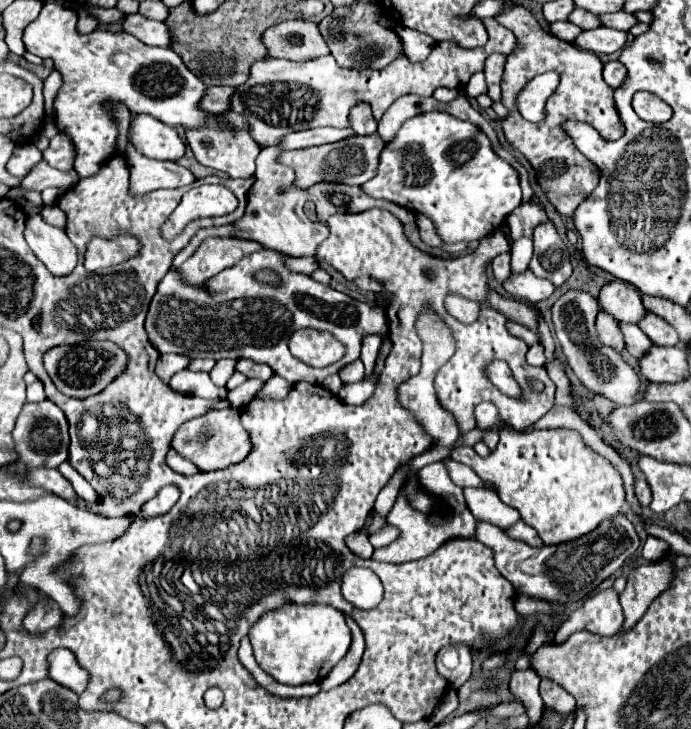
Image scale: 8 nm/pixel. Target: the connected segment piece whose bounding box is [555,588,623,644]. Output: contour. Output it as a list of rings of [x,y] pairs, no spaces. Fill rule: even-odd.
[[[613,588],[597,592],[595,596],[587,598],[579,610],[571,614],[571,618],[557,630],[555,644],[561,644],[569,638],[569,634],[577,630],[589,630],[601,636],[613,636],[619,632],[623,624],[623,612],[619,598]]]

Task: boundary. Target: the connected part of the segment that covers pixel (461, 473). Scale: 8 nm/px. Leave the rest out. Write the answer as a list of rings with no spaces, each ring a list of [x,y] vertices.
[[[445,458],[445,460],[443,460],[443,464],[445,464],[445,468],[447,468],[447,472],[449,472],[451,480],[457,486],[461,488],[481,487],[487,488],[487,490],[493,490],[491,486],[483,484],[483,480],[481,480],[479,476],[475,476],[475,472],[471,472],[465,464],[461,464],[461,462],[453,460],[453,458]]]

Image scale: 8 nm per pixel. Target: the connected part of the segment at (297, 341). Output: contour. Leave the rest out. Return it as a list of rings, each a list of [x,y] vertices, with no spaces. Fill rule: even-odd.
[[[299,330],[289,340],[291,354],[313,367],[329,366],[343,356],[343,344],[321,330]]]

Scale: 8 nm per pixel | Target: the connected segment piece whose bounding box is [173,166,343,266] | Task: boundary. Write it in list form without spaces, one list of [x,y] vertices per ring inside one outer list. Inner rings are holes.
[[[257,166],[257,180],[247,196],[247,210],[245,216],[233,224],[227,226],[211,226],[211,228],[201,228],[197,236],[189,240],[189,244],[173,258],[173,266],[181,266],[193,252],[195,248],[207,238],[207,236],[229,236],[229,238],[247,238],[259,242],[263,248],[281,252],[281,254],[315,254],[315,248],[325,240],[327,230],[323,222],[311,222],[303,214],[303,204],[315,196],[315,192],[343,192],[343,184],[337,182],[319,182],[307,190],[295,186],[295,172],[293,170],[267,170],[259,172]]]

